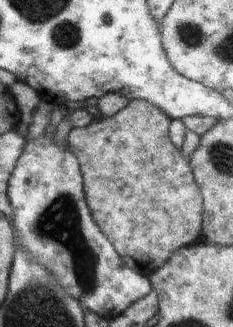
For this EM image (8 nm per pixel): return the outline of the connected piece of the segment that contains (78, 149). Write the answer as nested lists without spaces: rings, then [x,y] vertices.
[[[141,100],[129,101],[126,108],[123,108],[117,115],[111,117],[101,117],[94,120],[92,123],[85,127],[72,128],[67,136],[68,150],[74,155],[74,158],[80,165],[80,172],[82,175],[84,194],[86,202],[92,213],[93,219],[97,222],[99,229],[107,236],[107,239],[113,244],[113,247],[117,250],[117,253],[123,256],[130,256],[137,263],[137,271],[139,273],[149,276],[159,268],[162,268],[170,259],[174,253],[177,253],[181,248],[190,246],[195,242],[198,242],[202,237],[202,222],[204,209],[203,198],[199,194],[199,188],[195,184],[195,178],[193,178],[192,169],[189,165],[187,157],[183,155],[181,150],[177,149],[170,140],[168,132],[170,126],[170,119],[165,117],[163,112],[160,112],[157,108],[151,107],[148,103]]]

